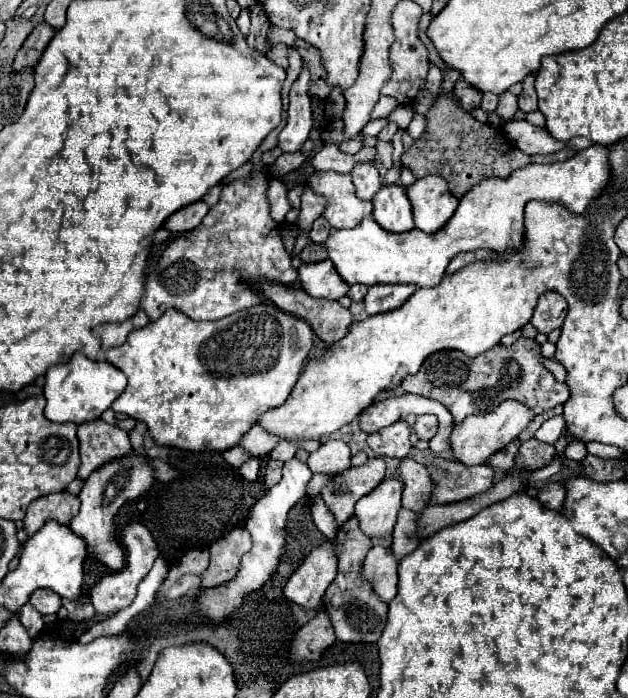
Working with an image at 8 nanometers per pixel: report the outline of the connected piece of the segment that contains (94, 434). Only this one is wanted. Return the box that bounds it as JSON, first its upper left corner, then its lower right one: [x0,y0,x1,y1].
[79,420,131,480]

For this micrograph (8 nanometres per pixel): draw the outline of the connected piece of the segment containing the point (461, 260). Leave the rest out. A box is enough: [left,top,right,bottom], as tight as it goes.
[447,252,477,274]

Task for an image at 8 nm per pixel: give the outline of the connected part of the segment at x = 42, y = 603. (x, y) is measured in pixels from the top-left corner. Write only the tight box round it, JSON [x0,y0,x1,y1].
[29,588,61,614]

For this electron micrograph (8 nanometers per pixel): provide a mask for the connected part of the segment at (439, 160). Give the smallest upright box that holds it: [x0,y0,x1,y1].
[401,94,573,198]

